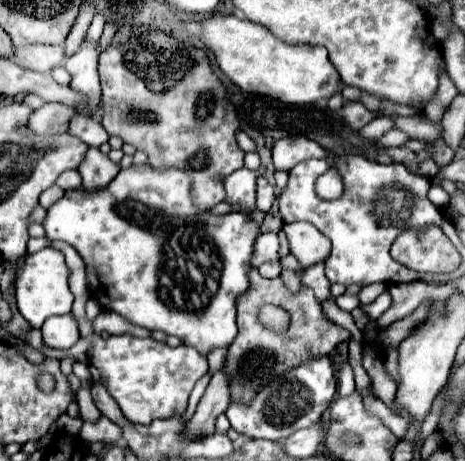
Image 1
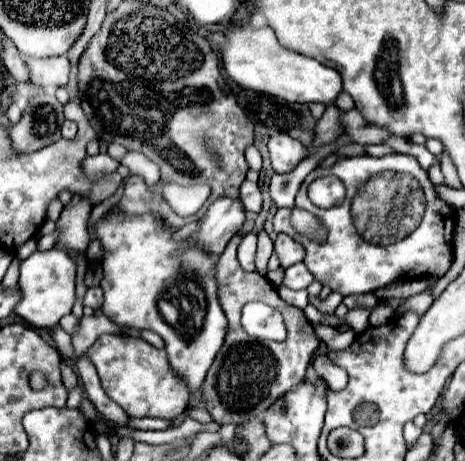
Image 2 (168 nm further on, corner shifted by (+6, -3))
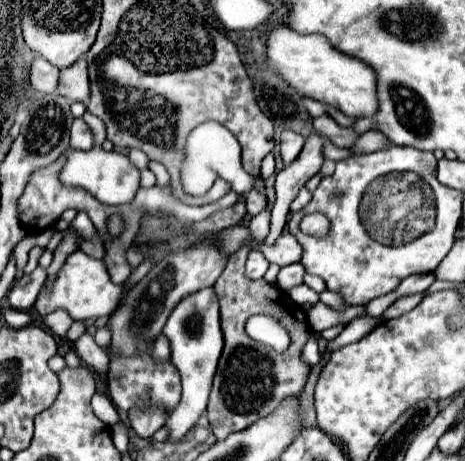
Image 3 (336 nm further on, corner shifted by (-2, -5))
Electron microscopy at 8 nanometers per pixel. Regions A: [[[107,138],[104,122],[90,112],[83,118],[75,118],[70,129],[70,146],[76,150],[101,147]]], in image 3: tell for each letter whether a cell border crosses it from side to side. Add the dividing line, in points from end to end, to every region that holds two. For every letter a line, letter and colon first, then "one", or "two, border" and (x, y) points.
A: two, border (83, 118), (90, 129), (93, 145)

